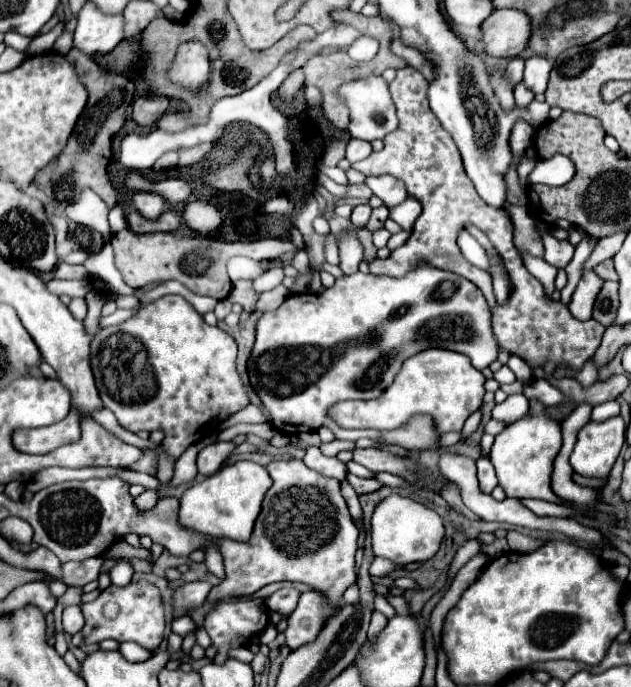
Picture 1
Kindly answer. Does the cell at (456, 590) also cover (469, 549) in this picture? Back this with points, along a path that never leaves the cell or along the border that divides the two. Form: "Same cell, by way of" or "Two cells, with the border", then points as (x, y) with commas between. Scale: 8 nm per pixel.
Two cells, with the border (450, 585), (458, 571), (472, 557), (481, 552)

